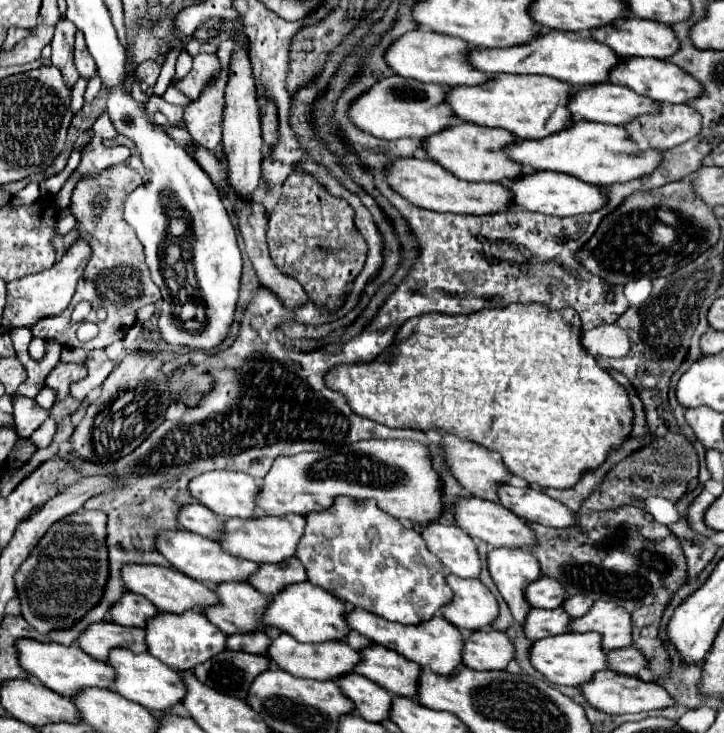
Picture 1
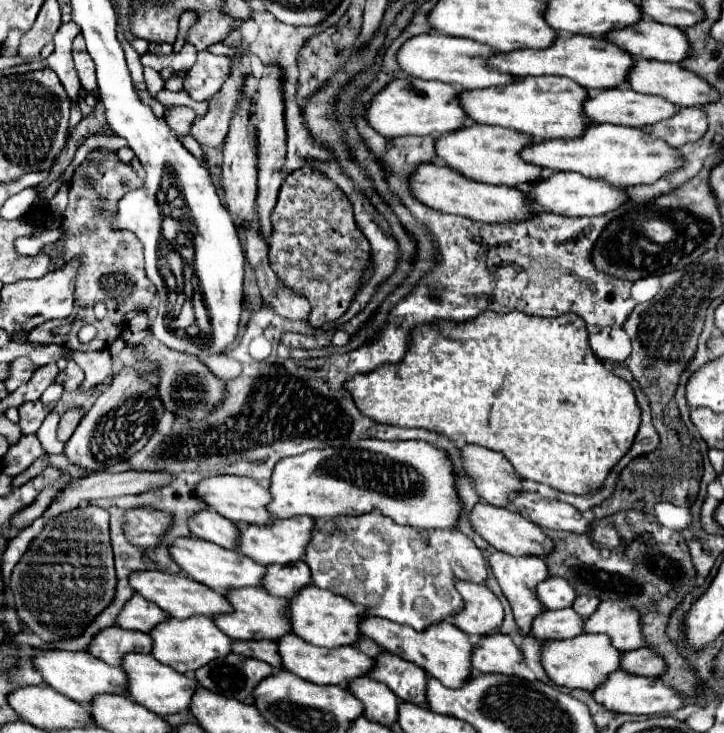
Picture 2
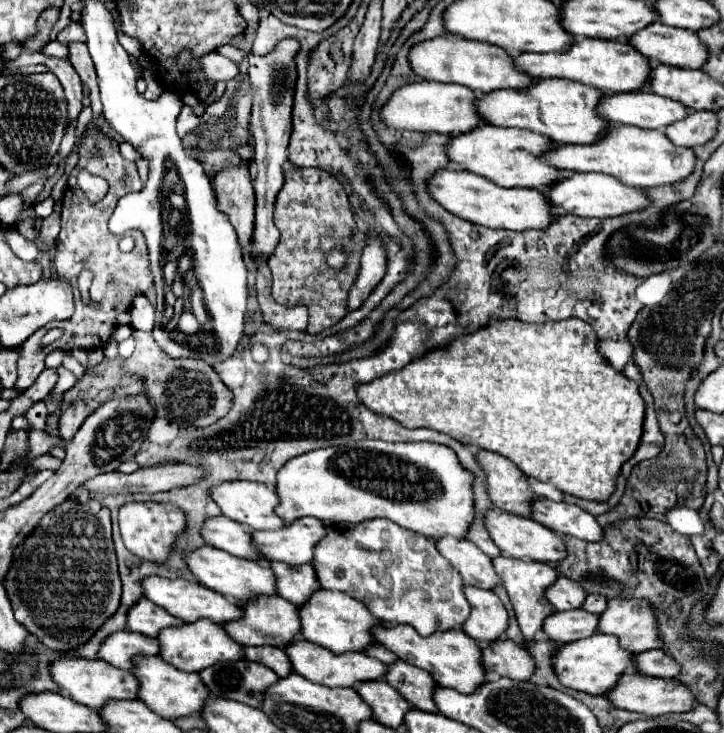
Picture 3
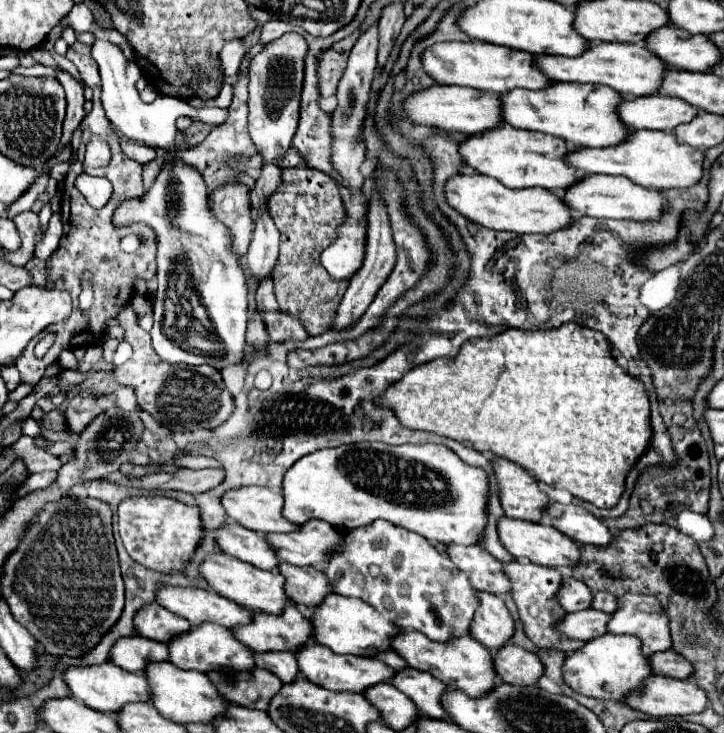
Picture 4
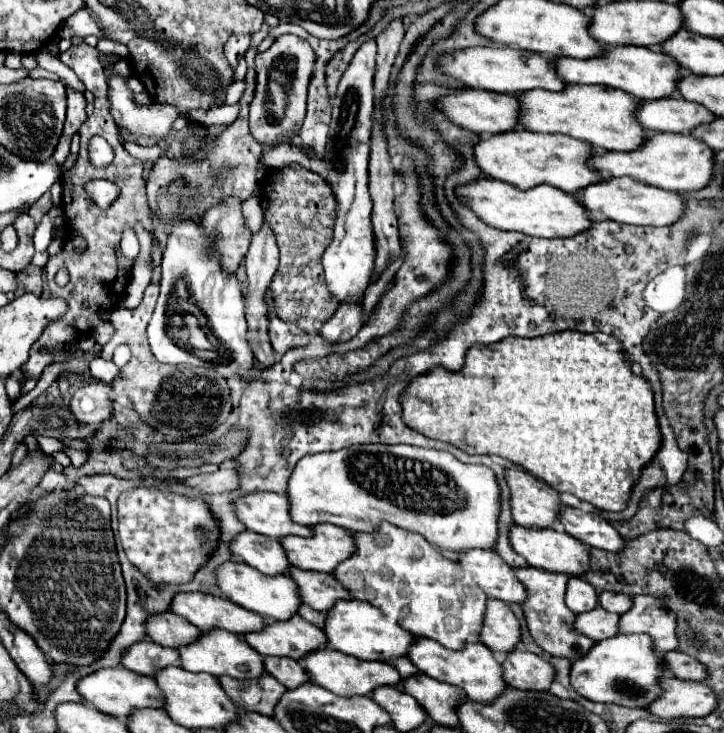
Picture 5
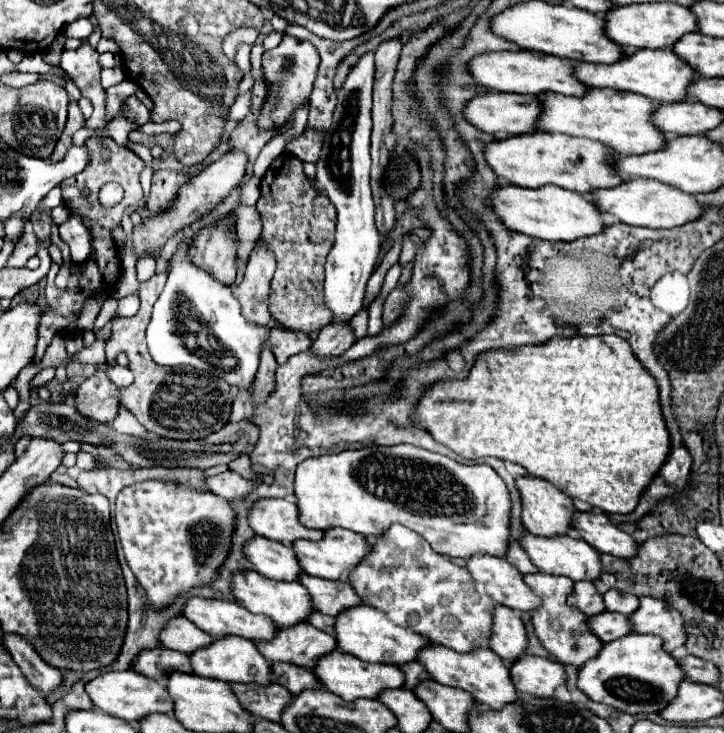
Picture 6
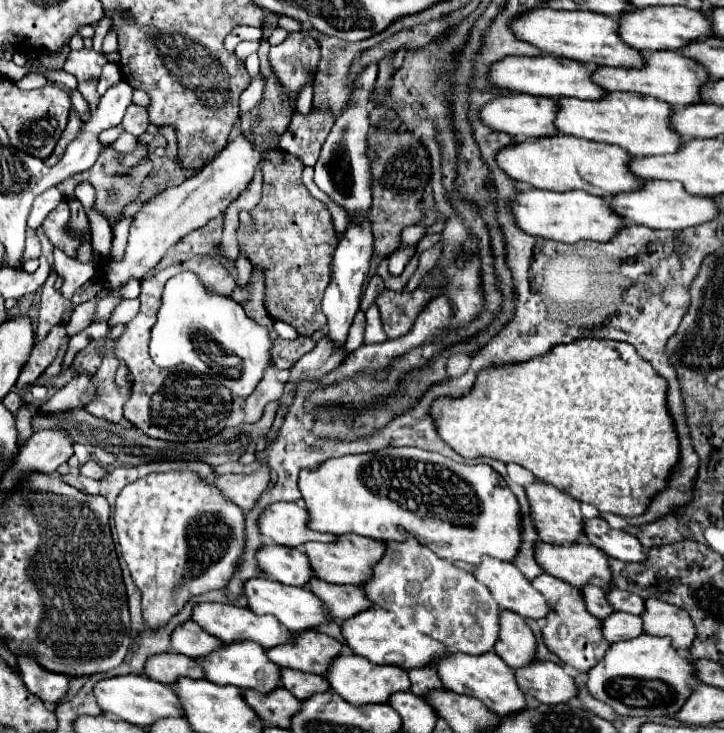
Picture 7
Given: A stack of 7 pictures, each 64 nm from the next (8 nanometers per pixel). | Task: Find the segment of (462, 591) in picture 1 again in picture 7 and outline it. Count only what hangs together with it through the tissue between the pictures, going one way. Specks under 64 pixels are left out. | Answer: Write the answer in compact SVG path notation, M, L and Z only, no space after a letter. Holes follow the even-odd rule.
M510 610L500 612L500 634L494 644L494 652L510 666L518 668L532 662L536 640L522 616Z

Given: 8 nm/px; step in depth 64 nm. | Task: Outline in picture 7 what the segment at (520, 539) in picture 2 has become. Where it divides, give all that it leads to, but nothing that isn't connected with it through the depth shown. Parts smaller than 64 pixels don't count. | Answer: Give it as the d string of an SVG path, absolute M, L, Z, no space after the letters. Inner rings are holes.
M536 542L534 558L546 574L564 580L576 586L578 590L584 584L594 584L600 588L608 584L610 572L606 554L588 542L576 544Z

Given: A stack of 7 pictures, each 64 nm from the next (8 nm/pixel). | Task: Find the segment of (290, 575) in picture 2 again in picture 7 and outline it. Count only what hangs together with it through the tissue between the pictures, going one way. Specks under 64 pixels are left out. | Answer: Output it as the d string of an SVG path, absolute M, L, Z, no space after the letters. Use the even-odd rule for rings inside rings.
M312 578L308 582L308 588L316 596L320 596L324 608L330 612L332 618L336 618L336 622L346 620L348 616L354 616L372 606L362 588L354 584L328 584L320 578Z

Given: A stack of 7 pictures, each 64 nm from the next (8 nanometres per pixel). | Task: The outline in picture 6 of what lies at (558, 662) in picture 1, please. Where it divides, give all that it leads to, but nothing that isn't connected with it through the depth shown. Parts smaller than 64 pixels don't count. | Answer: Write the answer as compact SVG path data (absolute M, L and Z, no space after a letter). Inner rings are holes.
M628 634L602 644L596 658L578 668L576 684L594 702L608 704L630 714L648 714L664 708L680 684L682 672L676 660L662 650L662 640L652 634Z

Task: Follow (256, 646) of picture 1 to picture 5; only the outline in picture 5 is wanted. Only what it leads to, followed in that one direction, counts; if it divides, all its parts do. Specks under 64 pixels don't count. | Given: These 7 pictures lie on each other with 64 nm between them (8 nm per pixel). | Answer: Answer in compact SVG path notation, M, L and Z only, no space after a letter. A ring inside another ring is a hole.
M266 656L264 658L264 668L268 674L272 674L276 680L280 680L286 688L296 688L304 680L308 680L308 674L304 672L302 664L298 664L292 658L278 658L278 656Z

